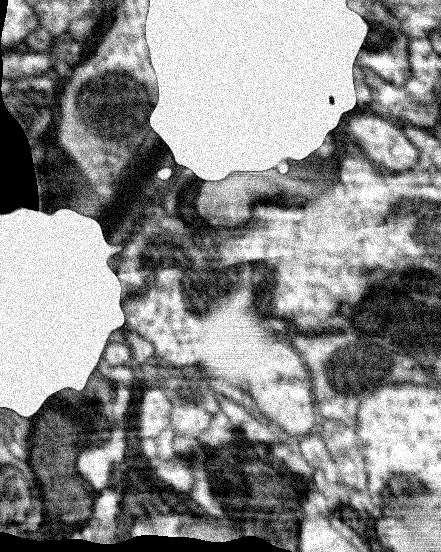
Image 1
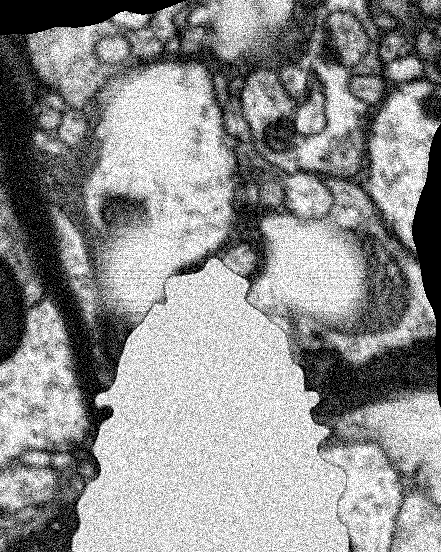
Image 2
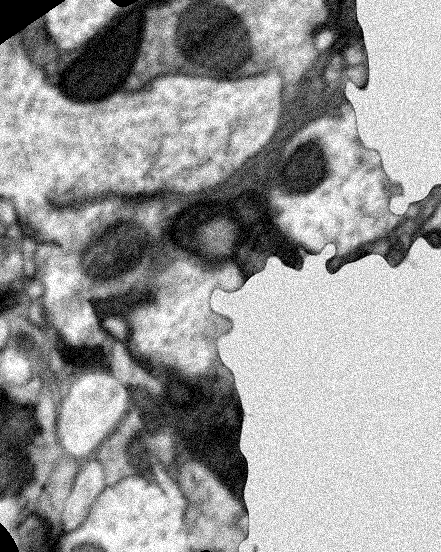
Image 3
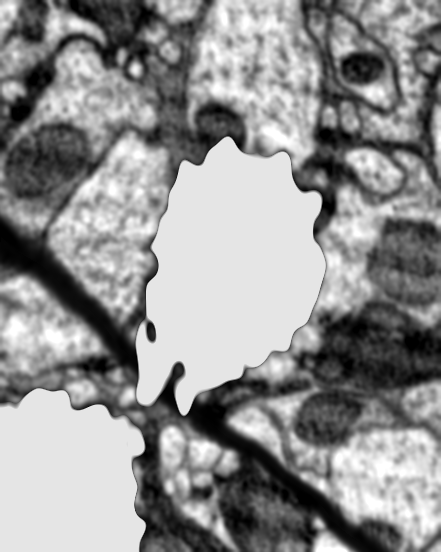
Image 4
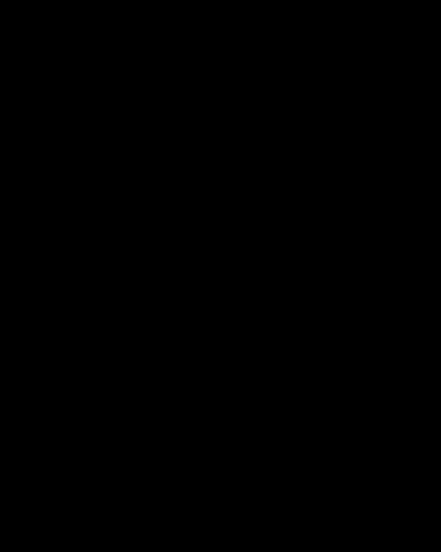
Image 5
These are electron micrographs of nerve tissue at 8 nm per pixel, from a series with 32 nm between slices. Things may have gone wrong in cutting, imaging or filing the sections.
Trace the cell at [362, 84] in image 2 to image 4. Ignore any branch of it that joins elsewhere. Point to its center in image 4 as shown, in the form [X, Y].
[429, 63]

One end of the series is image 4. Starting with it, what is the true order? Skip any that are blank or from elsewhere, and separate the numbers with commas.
4, 1, 3, 2

